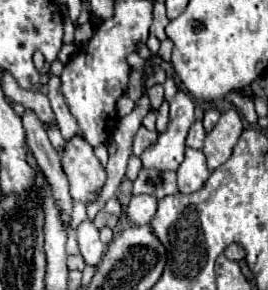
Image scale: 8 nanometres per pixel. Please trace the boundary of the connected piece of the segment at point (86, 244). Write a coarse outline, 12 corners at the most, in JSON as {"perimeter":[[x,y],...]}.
{"perimeter":[[85,219],[77,227],[77,243],[85,263],[97,265],[105,245],[99,229]]}

